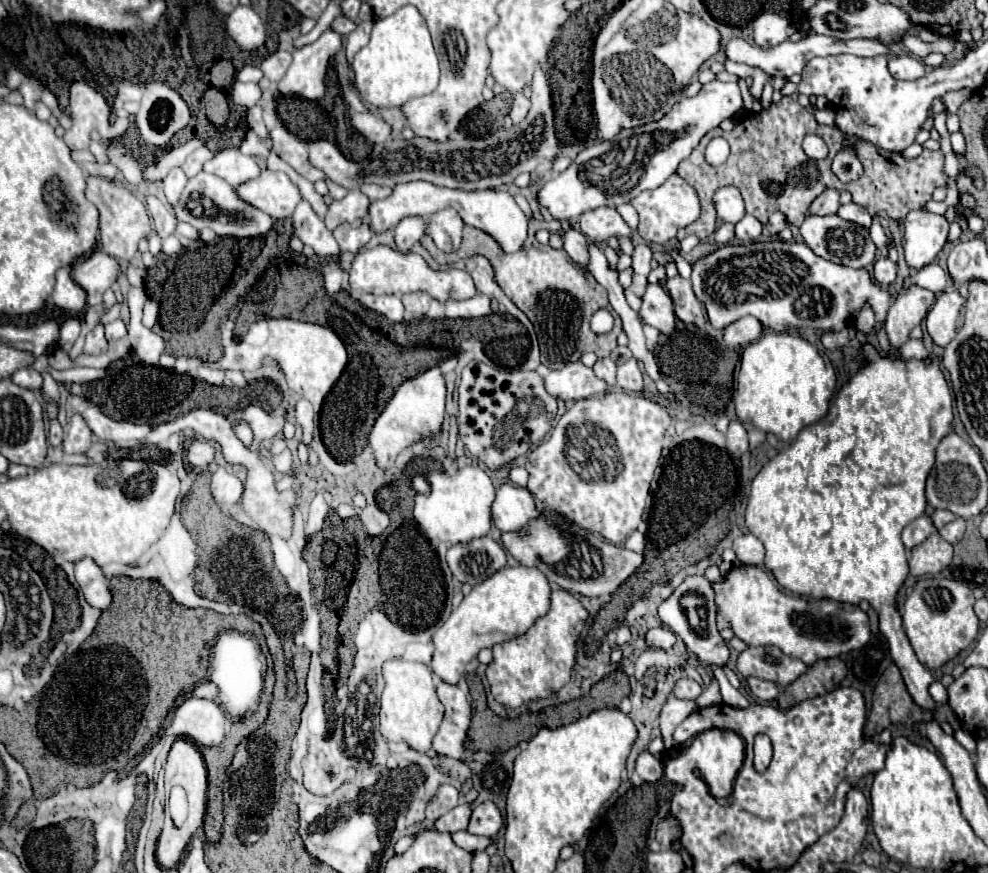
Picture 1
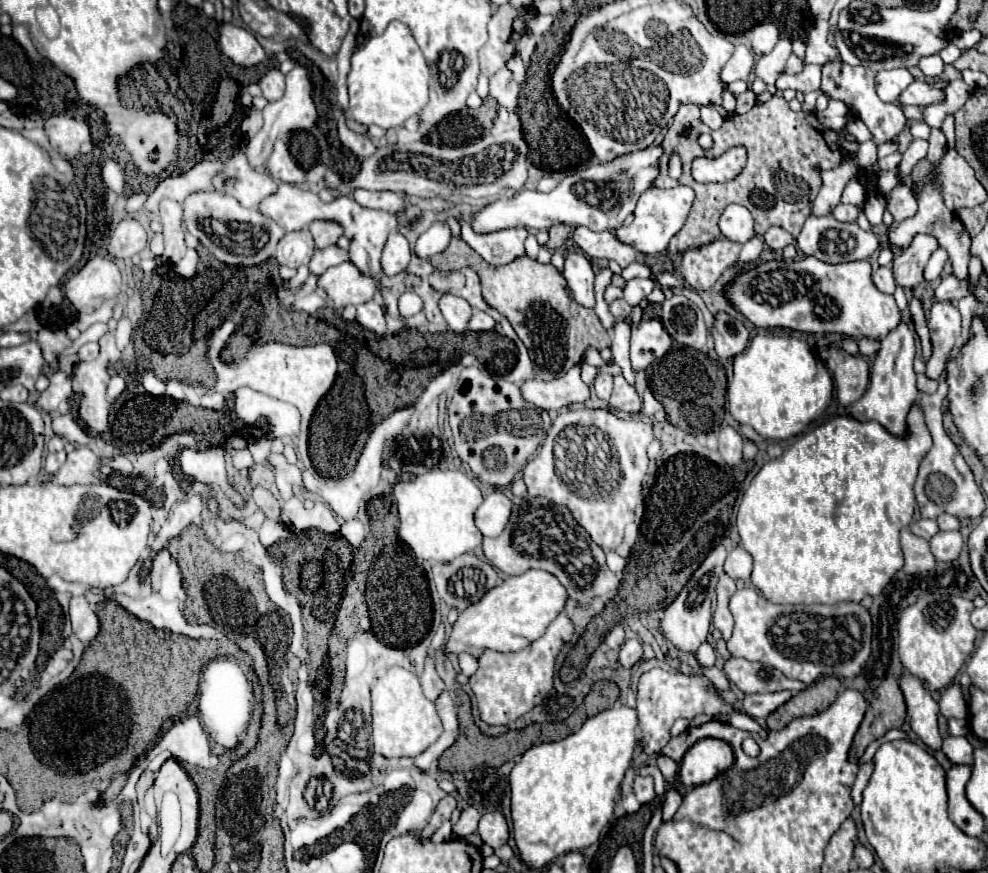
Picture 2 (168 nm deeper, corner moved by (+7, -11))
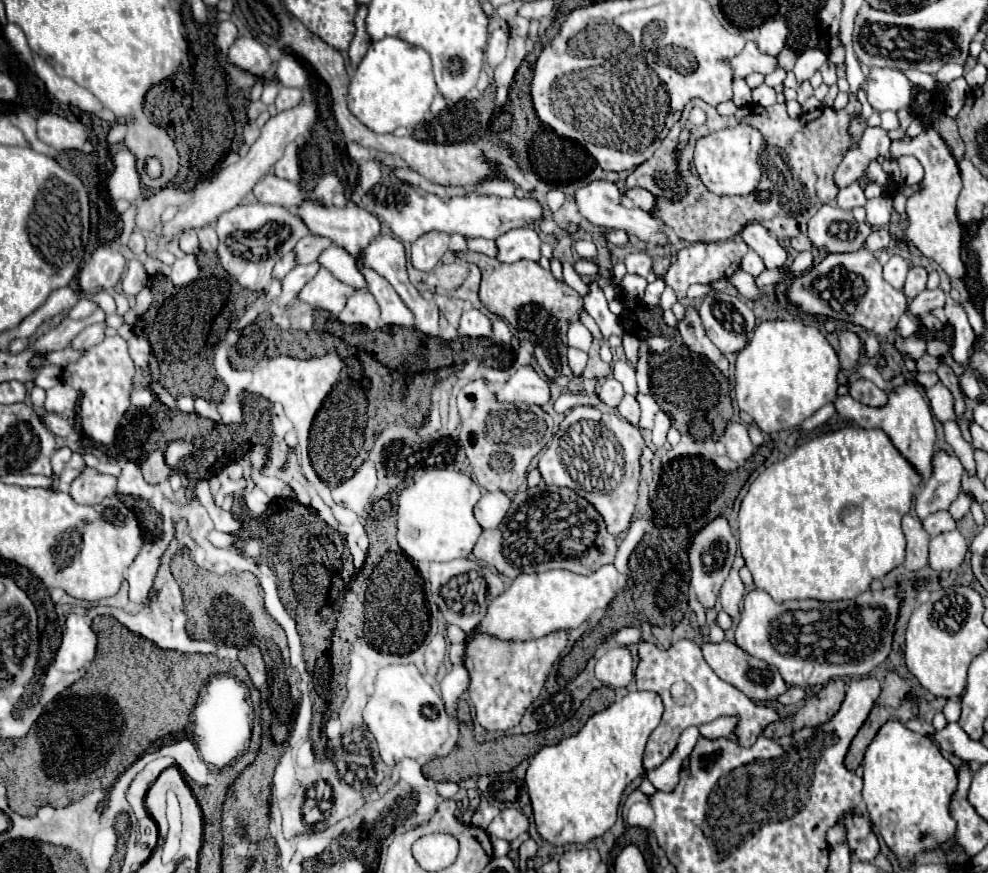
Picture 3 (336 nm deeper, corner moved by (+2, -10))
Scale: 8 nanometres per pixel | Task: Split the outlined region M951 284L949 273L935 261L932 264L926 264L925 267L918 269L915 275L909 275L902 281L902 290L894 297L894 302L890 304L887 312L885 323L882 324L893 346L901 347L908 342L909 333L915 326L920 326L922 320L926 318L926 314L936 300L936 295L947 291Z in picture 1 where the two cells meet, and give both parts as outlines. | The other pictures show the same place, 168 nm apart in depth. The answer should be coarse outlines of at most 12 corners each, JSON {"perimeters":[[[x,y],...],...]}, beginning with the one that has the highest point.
{"perimeters":[[[934,261],[902,281],[938,295],[952,282],[949,273]],[[913,284],[895,297],[882,324],[893,346],[908,342],[936,300]]]}

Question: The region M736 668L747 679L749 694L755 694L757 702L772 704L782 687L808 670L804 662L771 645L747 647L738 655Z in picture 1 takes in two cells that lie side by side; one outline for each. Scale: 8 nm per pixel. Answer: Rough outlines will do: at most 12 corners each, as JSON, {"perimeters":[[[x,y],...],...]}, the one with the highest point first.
{"perimeters":[[[771,645],[747,647],[736,668],[787,687],[808,670]],[[756,676],[747,678],[757,702],[772,703],[781,691],[774,682]]]}

